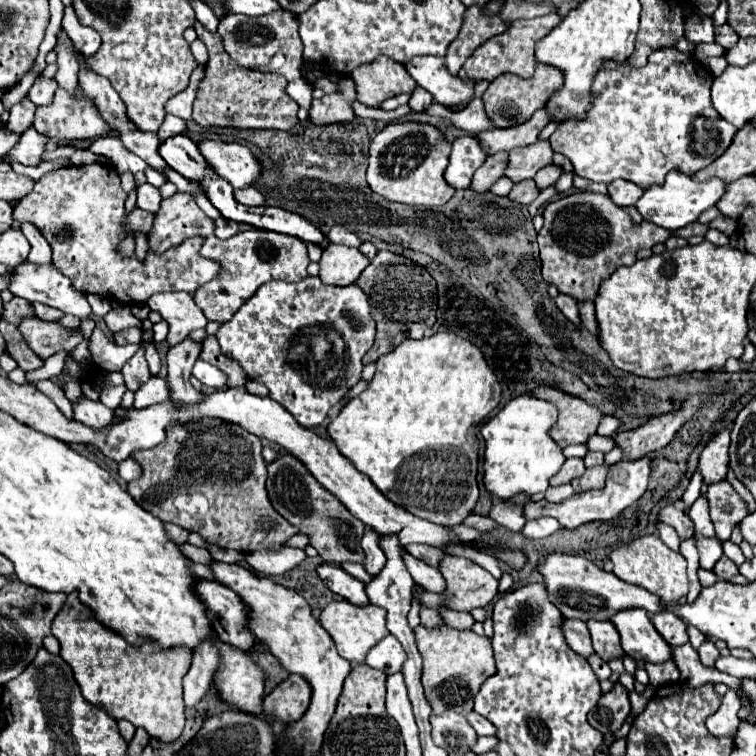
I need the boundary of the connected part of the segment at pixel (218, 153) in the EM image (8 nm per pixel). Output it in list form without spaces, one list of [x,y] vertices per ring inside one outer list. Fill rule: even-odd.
[[[206,140],[200,142],[198,148],[202,156],[212,164],[212,168],[234,188],[246,188],[262,174],[262,166],[254,158],[254,154],[242,144]]]

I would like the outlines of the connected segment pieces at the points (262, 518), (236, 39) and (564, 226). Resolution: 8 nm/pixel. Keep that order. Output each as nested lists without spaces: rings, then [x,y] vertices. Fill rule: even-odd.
[[[200,418],[198,422],[188,422],[186,426],[170,426],[166,430],[164,442],[150,450],[134,450],[130,454],[142,468],[142,476],[128,482],[130,496],[150,514],[158,516],[162,522],[178,524],[188,532],[198,532],[208,544],[216,544],[220,548],[232,548],[238,552],[254,552],[260,548],[282,548],[280,544],[286,542],[290,536],[298,534],[298,528],[286,522],[270,504],[266,494],[266,462],[262,458],[262,444],[260,438],[242,430],[236,424],[222,422],[218,418]],[[202,494],[208,502],[208,512],[188,516],[176,508],[174,500],[178,496],[192,496]]]
[[[274,10],[270,14],[258,18],[246,18],[242,14],[230,14],[220,18],[218,34],[222,36],[224,50],[234,58],[240,66],[274,72],[284,76],[286,80],[302,78],[302,40],[298,34],[298,18],[288,10]]]
[[[576,192],[564,198],[558,198],[550,204],[546,204],[544,212],[544,226],[538,232],[538,244],[540,244],[540,260],[542,260],[542,276],[548,284],[554,284],[562,294],[572,296],[574,300],[594,300],[598,294],[598,286],[604,278],[608,278],[616,268],[622,264],[632,264],[636,260],[636,252],[640,248],[652,248],[654,244],[664,244],[670,236],[674,236],[668,230],[662,230],[650,222],[642,222],[638,226],[632,224],[630,214],[616,206],[606,194],[596,192]]]

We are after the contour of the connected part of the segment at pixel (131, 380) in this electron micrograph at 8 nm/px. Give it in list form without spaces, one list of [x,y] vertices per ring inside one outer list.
[[[140,346],[140,350],[126,362],[126,366],[122,368],[122,374],[124,374],[124,380],[126,380],[126,386],[128,390],[136,392],[144,382],[150,380],[150,370],[148,370],[148,362],[144,358],[144,348]]]

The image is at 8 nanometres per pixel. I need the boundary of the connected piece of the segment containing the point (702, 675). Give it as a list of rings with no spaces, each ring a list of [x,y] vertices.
[[[688,642],[682,644],[682,646],[684,648],[672,648],[672,660],[680,668],[682,682],[688,682],[688,684],[694,684],[694,686],[702,686],[706,682],[714,682],[714,684],[722,682],[730,690],[734,690],[742,700],[748,700],[748,696],[742,690],[742,680],[738,680],[738,678],[734,678],[726,672],[720,672],[712,666],[704,666],[698,658],[698,652]]]

